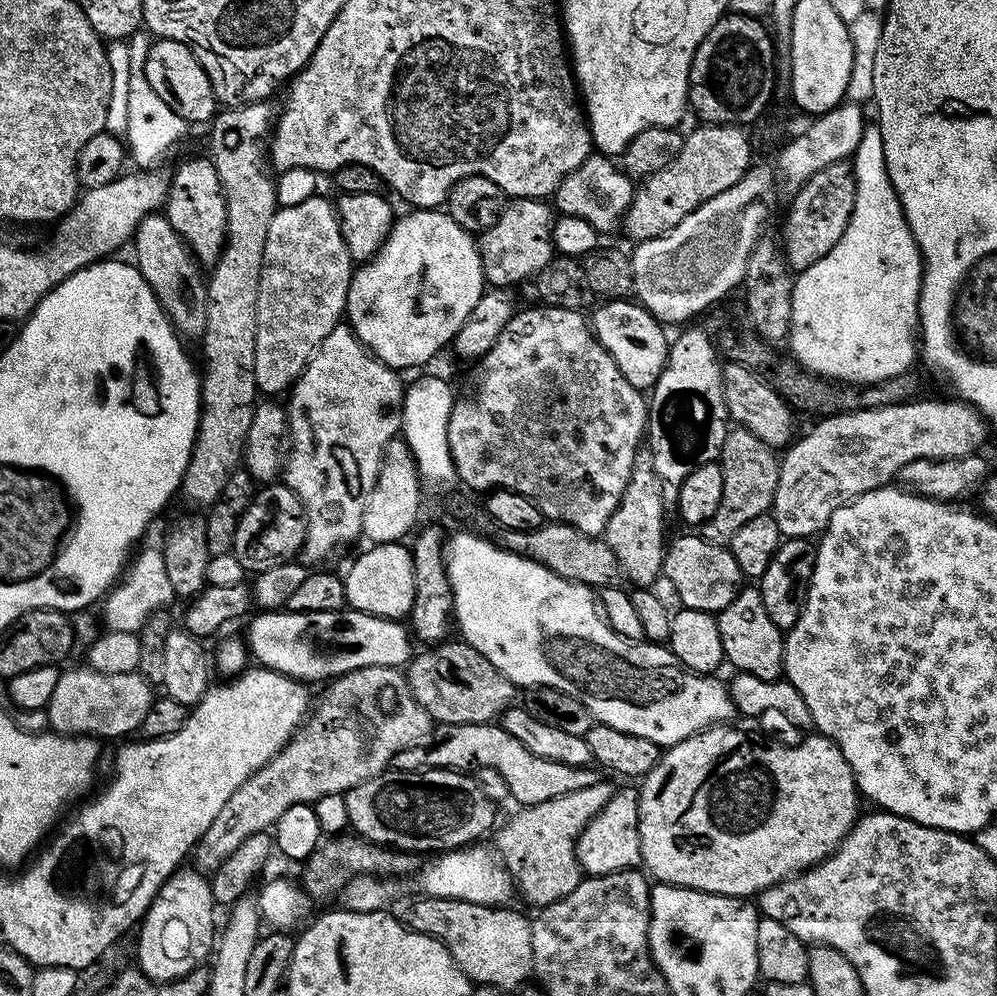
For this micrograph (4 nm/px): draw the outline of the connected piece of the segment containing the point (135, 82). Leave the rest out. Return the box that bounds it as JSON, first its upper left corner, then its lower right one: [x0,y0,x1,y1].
[126,30,186,170]

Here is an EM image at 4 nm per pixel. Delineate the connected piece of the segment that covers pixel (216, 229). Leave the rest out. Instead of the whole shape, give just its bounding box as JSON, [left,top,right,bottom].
[166,155,228,265]

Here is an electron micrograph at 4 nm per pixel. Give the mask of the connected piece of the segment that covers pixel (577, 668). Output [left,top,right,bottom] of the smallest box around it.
[446,531,734,750]

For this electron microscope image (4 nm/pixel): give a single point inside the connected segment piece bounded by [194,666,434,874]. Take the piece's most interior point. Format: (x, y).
(366, 717)

